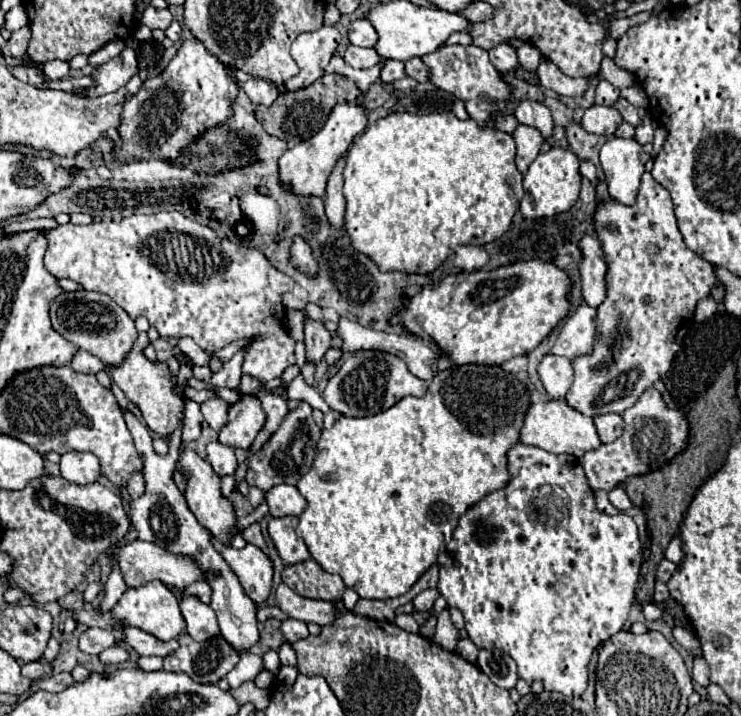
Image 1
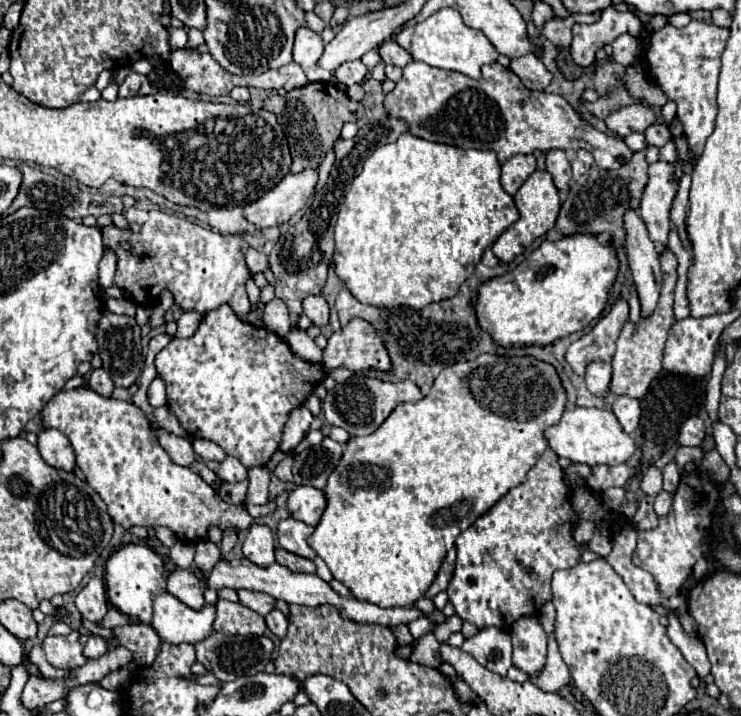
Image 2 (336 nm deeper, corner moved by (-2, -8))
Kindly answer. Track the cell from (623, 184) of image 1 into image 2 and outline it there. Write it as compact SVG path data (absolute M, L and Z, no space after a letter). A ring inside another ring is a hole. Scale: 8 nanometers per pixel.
M628 208L622 216L626 230L626 252L632 270L632 278L638 290L638 298L642 304L642 316L652 314L662 286L662 272L658 262L658 252L654 242L650 242L648 230L634 208Z

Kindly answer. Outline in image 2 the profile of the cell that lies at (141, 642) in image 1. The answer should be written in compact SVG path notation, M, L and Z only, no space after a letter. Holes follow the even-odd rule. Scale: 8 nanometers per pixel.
M92 578L86 588L82 588L76 596L76 606L80 614L90 622L104 620L108 612L108 596L104 582L100 578Z

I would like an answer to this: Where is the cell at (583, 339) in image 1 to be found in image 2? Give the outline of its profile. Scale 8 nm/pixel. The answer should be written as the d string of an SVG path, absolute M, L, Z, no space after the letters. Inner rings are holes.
M590 362L586 368L586 386L592 394L596 396L604 396L608 392L608 384L610 384L610 376L612 376L612 368L610 362Z

